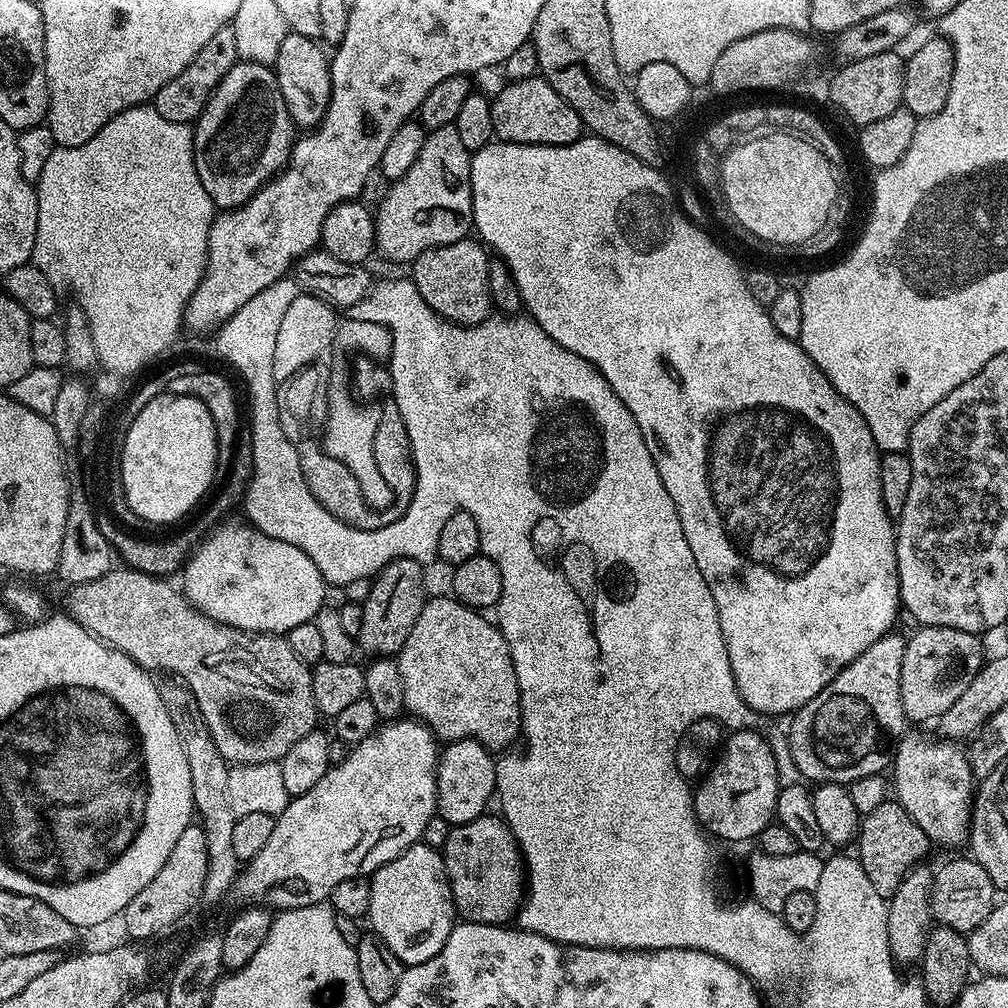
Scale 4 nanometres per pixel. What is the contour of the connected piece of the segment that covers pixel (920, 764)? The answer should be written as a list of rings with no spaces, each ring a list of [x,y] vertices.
[[[911,732],[901,736],[894,748],[894,763],[890,768],[894,799],[918,826],[922,826],[933,845],[956,848],[970,836],[970,813],[974,803],[972,767],[959,743],[947,738],[935,740],[924,732]]]

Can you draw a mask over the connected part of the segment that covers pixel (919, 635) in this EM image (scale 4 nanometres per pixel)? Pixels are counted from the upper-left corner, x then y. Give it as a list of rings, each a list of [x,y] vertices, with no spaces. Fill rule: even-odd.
[[[920,626],[904,641],[904,657],[900,671],[902,710],[909,721],[939,721],[970,685],[985,663],[981,637],[974,632],[954,630],[946,626]]]

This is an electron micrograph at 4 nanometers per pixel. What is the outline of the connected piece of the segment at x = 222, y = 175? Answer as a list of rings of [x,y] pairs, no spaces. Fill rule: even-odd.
[[[237,62],[230,74],[226,74],[226,78],[222,78],[222,82],[218,82],[218,86],[210,94],[202,114],[196,119],[192,134],[194,166],[213,205],[220,210],[242,206],[263,184],[282,172],[288,162],[288,155],[292,152],[292,132],[294,133],[294,125],[286,110],[275,71],[269,65],[258,62]]]

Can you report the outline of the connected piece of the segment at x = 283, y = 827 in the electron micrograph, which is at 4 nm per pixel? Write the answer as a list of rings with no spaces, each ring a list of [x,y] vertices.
[[[401,718],[399,720],[390,720],[384,723],[381,723],[377,727],[376,731],[372,732],[366,738],[362,738],[362,742],[351,745],[348,757],[346,762],[338,762],[337,764],[331,765],[328,769],[328,773],[322,778],[322,782],[318,782],[318,786],[313,786],[311,790],[306,790],[306,794],[301,796],[293,796],[289,799],[286,810],[282,810],[282,814],[276,817],[274,822],[274,831],[270,834],[270,838],[266,841],[266,846],[262,846],[262,850],[258,850],[258,854],[254,854],[252,860],[247,861],[240,869],[240,875],[236,877],[236,882],[234,885],[234,896],[237,896],[238,899],[244,900],[240,902],[247,902],[252,906],[263,906],[269,910],[283,910],[285,908],[297,908],[298,906],[314,906],[315,904],[323,904],[329,899],[334,890],[334,886],[338,886],[338,882],[342,882],[346,878],[354,878],[355,876],[367,876],[371,877],[372,873],[377,872],[386,862],[390,862],[394,858],[398,858],[402,855],[410,845],[417,843],[421,839],[423,831],[426,827],[426,822],[429,822],[432,816],[437,815],[436,811],[436,761],[438,759],[438,741],[436,735],[434,735],[431,730],[427,728],[424,723],[415,718]]]

